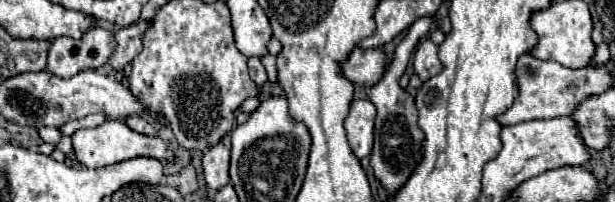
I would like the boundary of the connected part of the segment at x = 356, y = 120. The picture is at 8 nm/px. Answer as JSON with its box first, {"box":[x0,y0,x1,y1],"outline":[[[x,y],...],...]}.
{"box":[344,100,376,158],"outline":[[[354,100],[350,104],[344,128],[348,132],[350,148],[358,158],[368,156],[372,150],[374,118],[376,118],[376,106],[370,100]]]}

